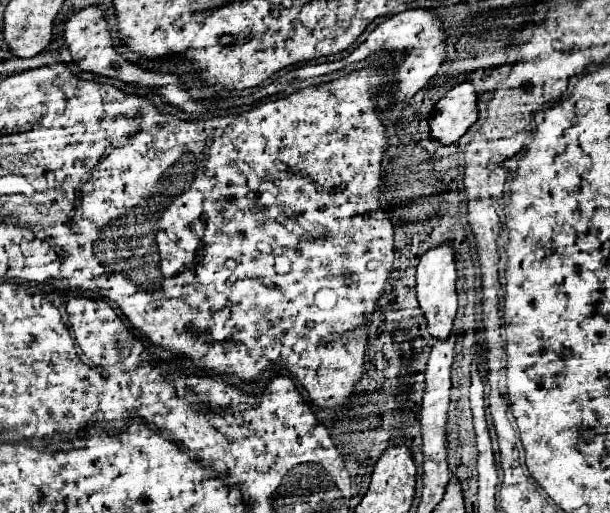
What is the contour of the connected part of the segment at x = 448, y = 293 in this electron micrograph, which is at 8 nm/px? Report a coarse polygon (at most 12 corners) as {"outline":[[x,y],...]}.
{"outline":[[443,242],[417,264],[417,298],[433,338],[457,314],[455,248]]}

